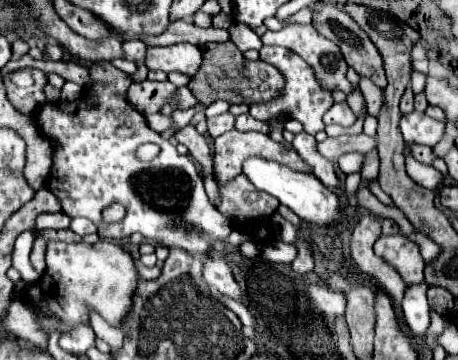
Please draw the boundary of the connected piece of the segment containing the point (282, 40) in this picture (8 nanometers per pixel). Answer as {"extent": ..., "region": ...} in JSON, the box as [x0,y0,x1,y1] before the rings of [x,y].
{"extent":[262,25,355,95],"region":[[[286,25],[276,33],[268,31],[268,33],[262,35],[262,43],[264,45],[282,45],[282,47],[288,47],[288,49],[296,51],[314,69],[314,75],[316,75],[316,79],[318,79],[324,91],[330,91],[330,93],[344,91],[346,95],[350,95],[354,91],[355,85],[346,78],[348,63],[344,61],[344,57],[340,53],[340,47],[334,41],[326,39],[324,35],[318,35],[318,31],[314,31],[312,25]]]}

